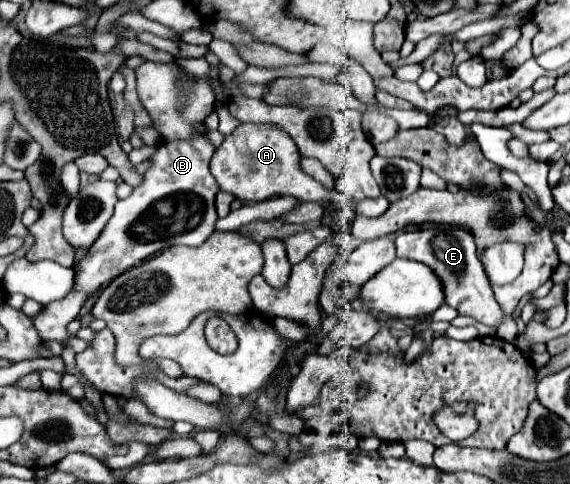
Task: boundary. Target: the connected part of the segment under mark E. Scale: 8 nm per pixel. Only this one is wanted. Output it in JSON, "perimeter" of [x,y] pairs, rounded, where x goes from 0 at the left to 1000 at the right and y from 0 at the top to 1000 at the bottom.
{"perimeter":[[[756,467],[728,479],[707,479],[707,492],[693,496],[693,512],[700,533],[749,545],[770,570],[784,632],[802,636],[805,649],[826,653],[844,669],[872,674],[872,694],[886,705],[896,707],[911,692],[907,669],[898,653],[879,649],[879,636],[865,616],[865,599],[837,533],[837,512],[826,479],[805,467]]]}

